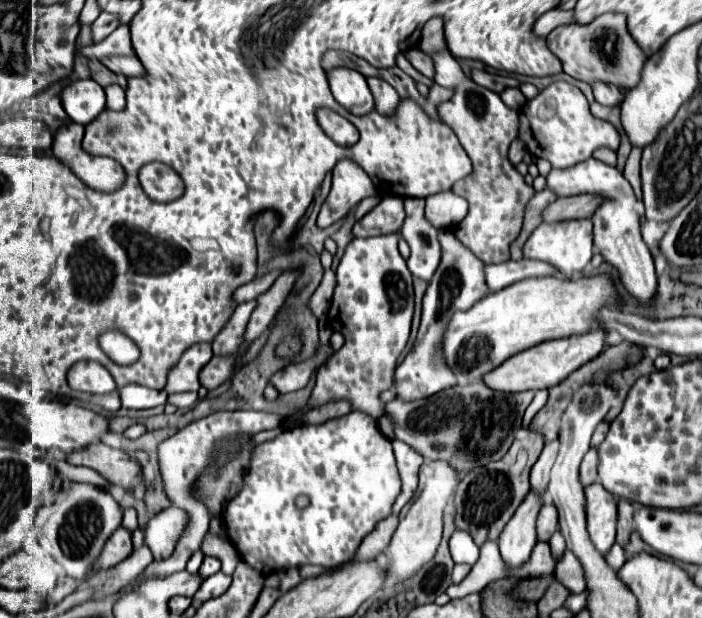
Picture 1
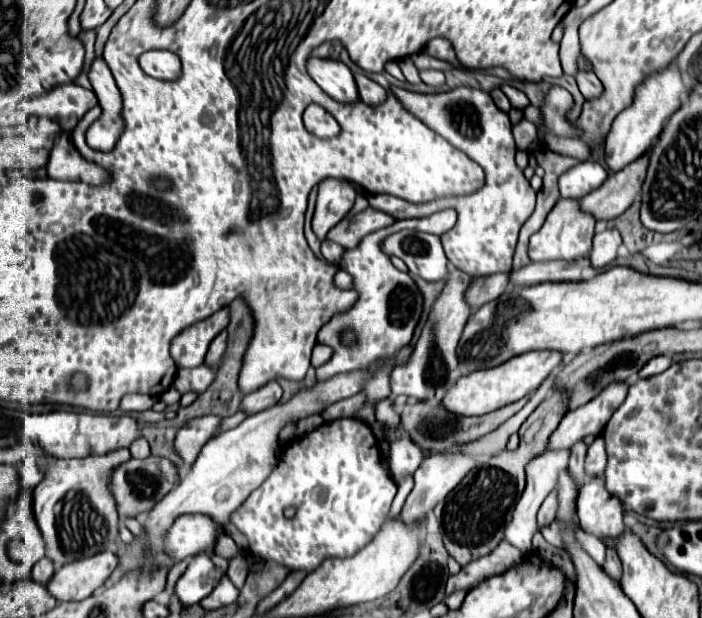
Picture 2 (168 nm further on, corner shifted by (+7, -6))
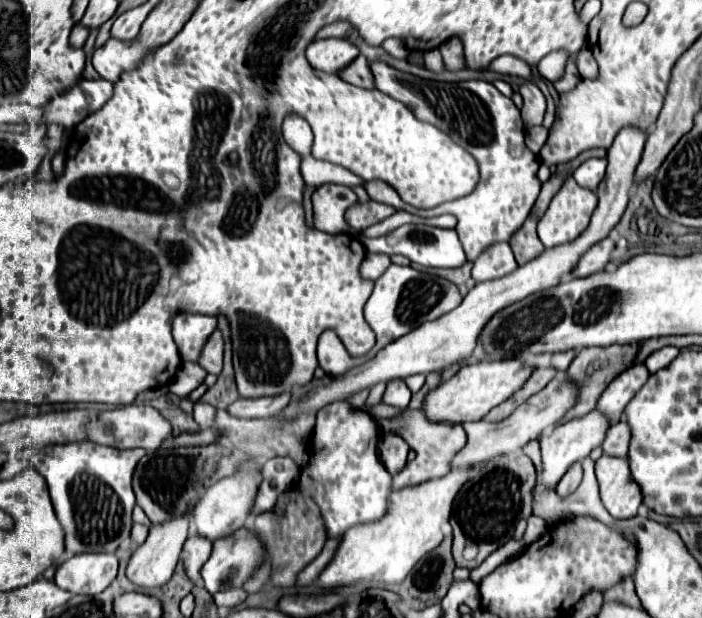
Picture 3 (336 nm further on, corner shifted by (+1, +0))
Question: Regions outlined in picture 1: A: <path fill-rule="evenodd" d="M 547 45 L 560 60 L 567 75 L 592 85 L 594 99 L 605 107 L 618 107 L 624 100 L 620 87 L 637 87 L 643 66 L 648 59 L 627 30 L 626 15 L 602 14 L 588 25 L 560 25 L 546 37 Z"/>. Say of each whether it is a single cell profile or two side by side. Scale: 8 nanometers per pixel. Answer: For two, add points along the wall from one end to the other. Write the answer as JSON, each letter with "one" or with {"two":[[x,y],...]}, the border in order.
{"A":{"two":[[592,85],[599,80],[601,82],[613,83],[619,87]]}}

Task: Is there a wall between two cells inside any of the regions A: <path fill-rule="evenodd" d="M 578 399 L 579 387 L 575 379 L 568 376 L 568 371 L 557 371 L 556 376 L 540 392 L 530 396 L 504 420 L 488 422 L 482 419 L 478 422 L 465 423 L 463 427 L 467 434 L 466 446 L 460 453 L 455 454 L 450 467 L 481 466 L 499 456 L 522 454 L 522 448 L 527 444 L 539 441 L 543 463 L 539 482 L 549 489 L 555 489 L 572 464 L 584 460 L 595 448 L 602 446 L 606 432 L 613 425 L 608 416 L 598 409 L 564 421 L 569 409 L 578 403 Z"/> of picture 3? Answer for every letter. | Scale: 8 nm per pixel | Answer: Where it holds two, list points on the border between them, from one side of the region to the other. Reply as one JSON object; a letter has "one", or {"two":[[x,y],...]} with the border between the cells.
{"A":{"two":[[563,422],[547,430],[539,440]]}}

